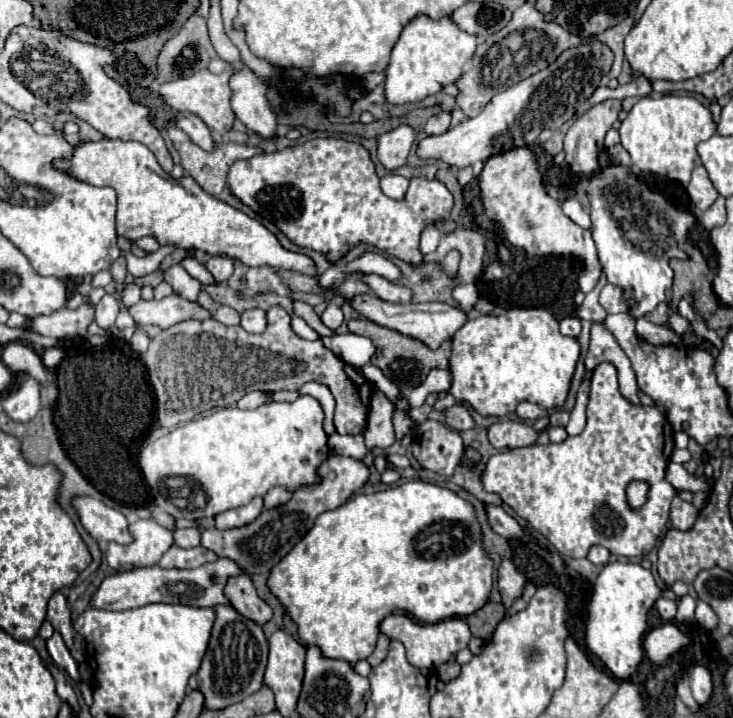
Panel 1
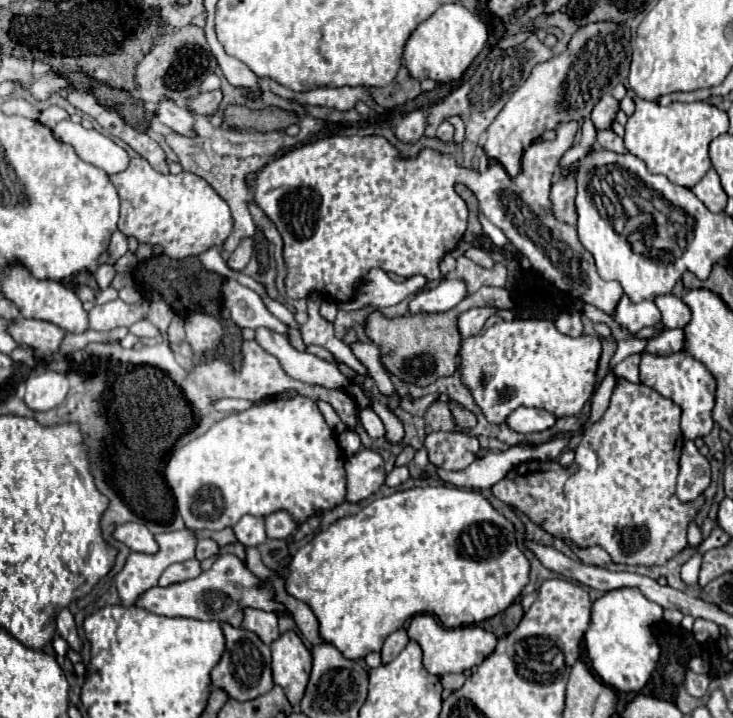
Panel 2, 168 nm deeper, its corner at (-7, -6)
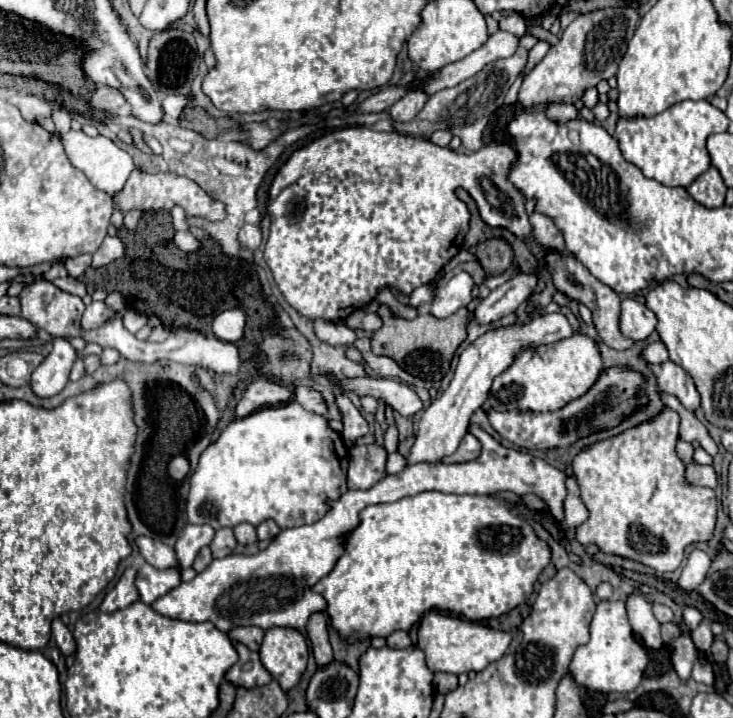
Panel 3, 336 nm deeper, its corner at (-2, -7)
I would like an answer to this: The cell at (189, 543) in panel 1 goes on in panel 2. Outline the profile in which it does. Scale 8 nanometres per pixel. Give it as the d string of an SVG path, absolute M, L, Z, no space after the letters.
M212 538L198 540L198 544L196 544L196 558L198 560L206 560L206 558L210 558L214 554L218 554L218 544Z

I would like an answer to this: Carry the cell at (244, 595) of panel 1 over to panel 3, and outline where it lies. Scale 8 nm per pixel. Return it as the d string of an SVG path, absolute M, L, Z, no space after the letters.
M235 627L229 631L229 637L237 643L247 645L251 651L259 651L263 641L263 629L261 627Z

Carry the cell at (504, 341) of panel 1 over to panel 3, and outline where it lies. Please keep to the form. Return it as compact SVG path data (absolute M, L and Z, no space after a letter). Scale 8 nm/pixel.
M575 333L569 339L561 339L553 345L541 345L537 349L527 349L517 355L515 363L495 377L491 395L483 409L499 411L557 411L571 403L573 399L585 395L589 387L601 375L603 361L593 339Z

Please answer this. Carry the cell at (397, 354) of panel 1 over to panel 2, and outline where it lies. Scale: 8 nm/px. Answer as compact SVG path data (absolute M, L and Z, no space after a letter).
M480 288L478 292L466 296L456 308L442 314L418 314L418 316L400 316L400 318L384 318L380 312L372 312L366 320L366 336L378 344L380 360L384 368L400 378L406 384L428 386L438 378L452 376L456 372L456 354L460 348L460 334L456 330L456 316L474 306L490 306L490 308L512 308L512 296L506 288Z

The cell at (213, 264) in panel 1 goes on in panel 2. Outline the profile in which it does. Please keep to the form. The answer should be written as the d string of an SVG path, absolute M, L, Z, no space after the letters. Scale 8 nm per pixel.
M248 238L248 240L244 240L244 242L242 242L242 244L240 244L232 254L230 254L230 258L228 258L226 264L228 264L230 270L240 272L240 270L246 268L250 256L252 256L252 240Z

